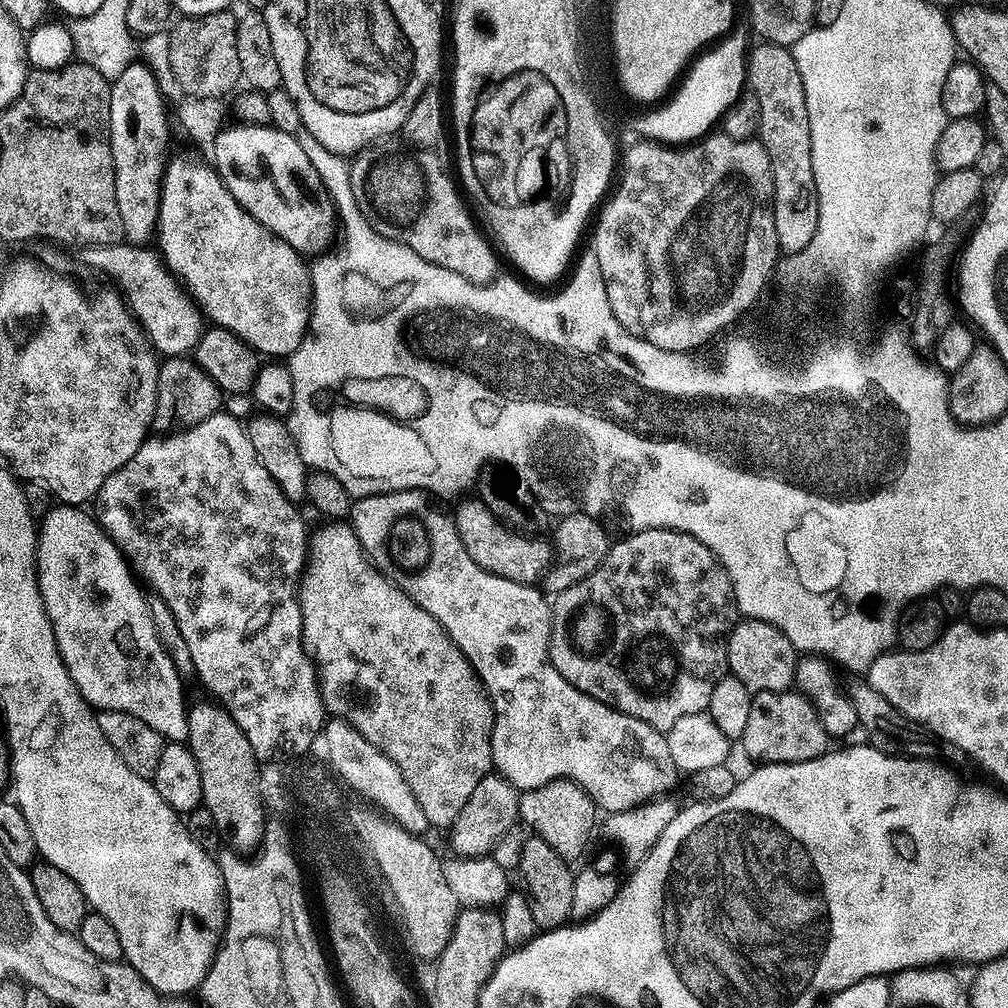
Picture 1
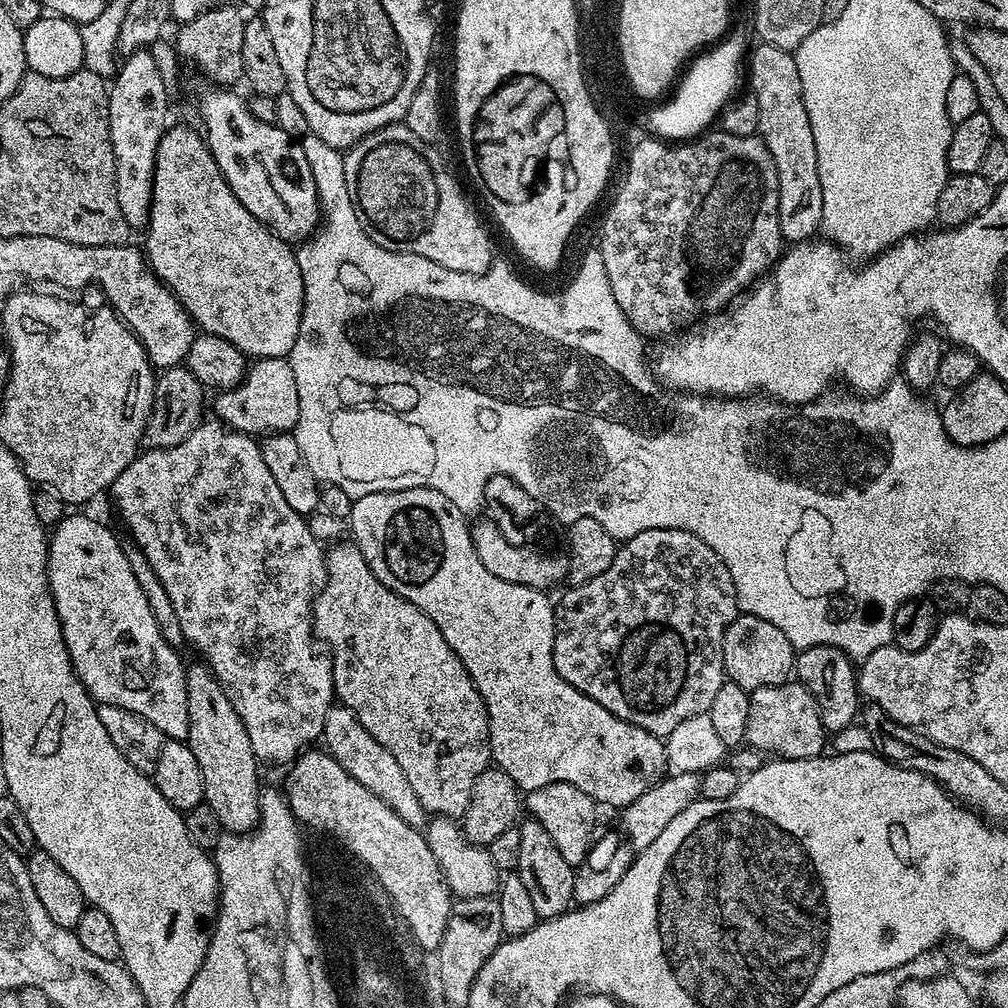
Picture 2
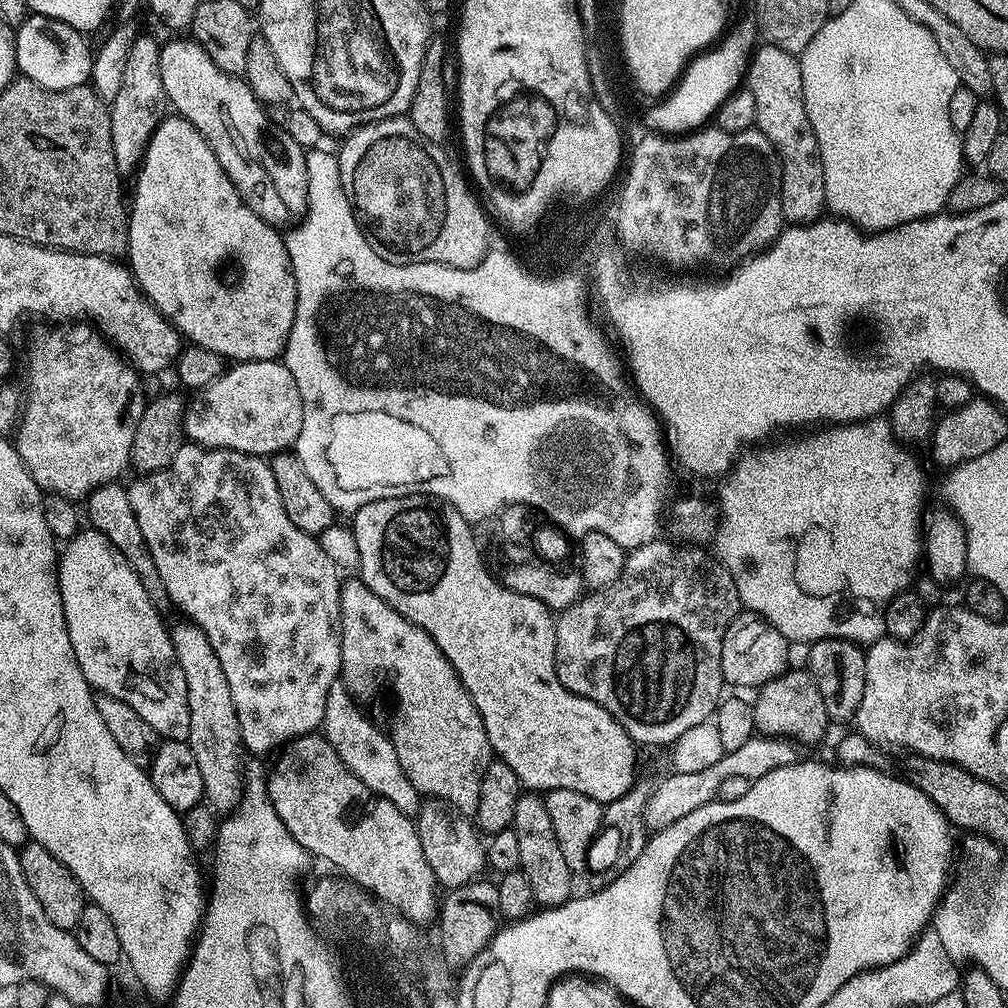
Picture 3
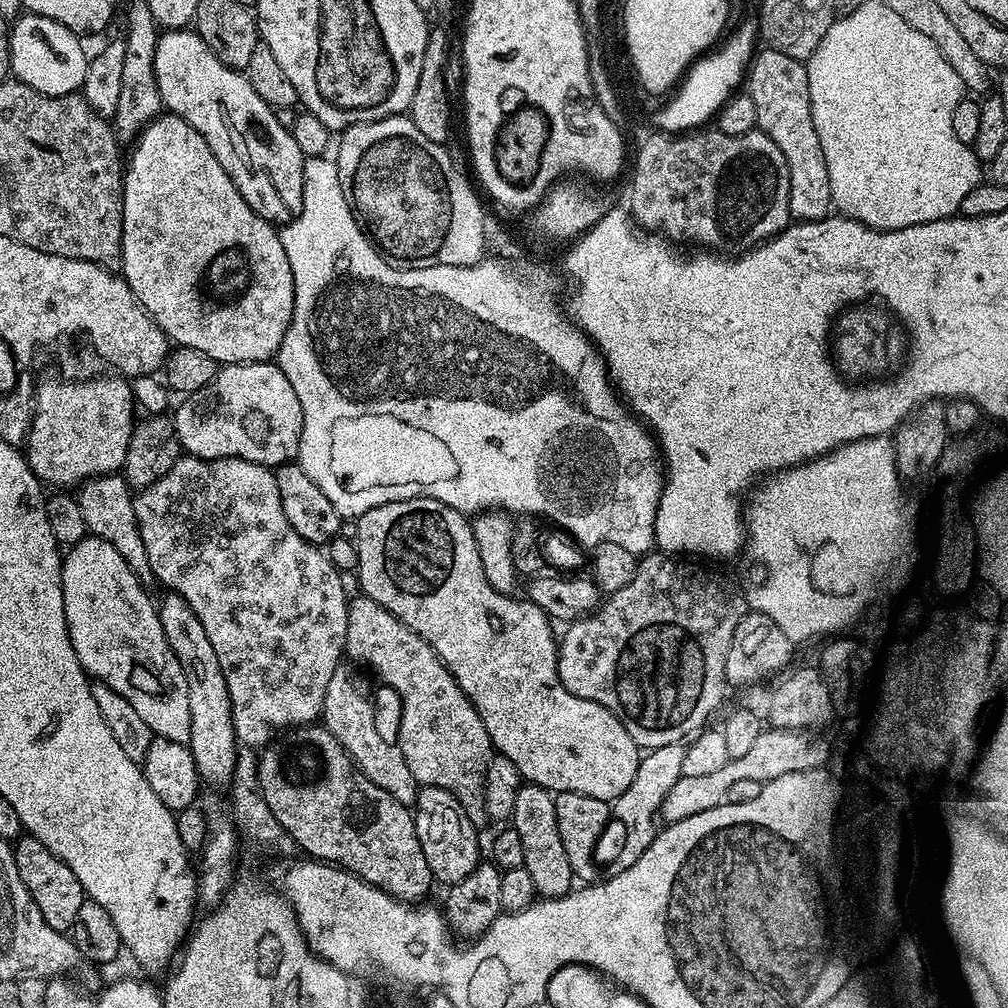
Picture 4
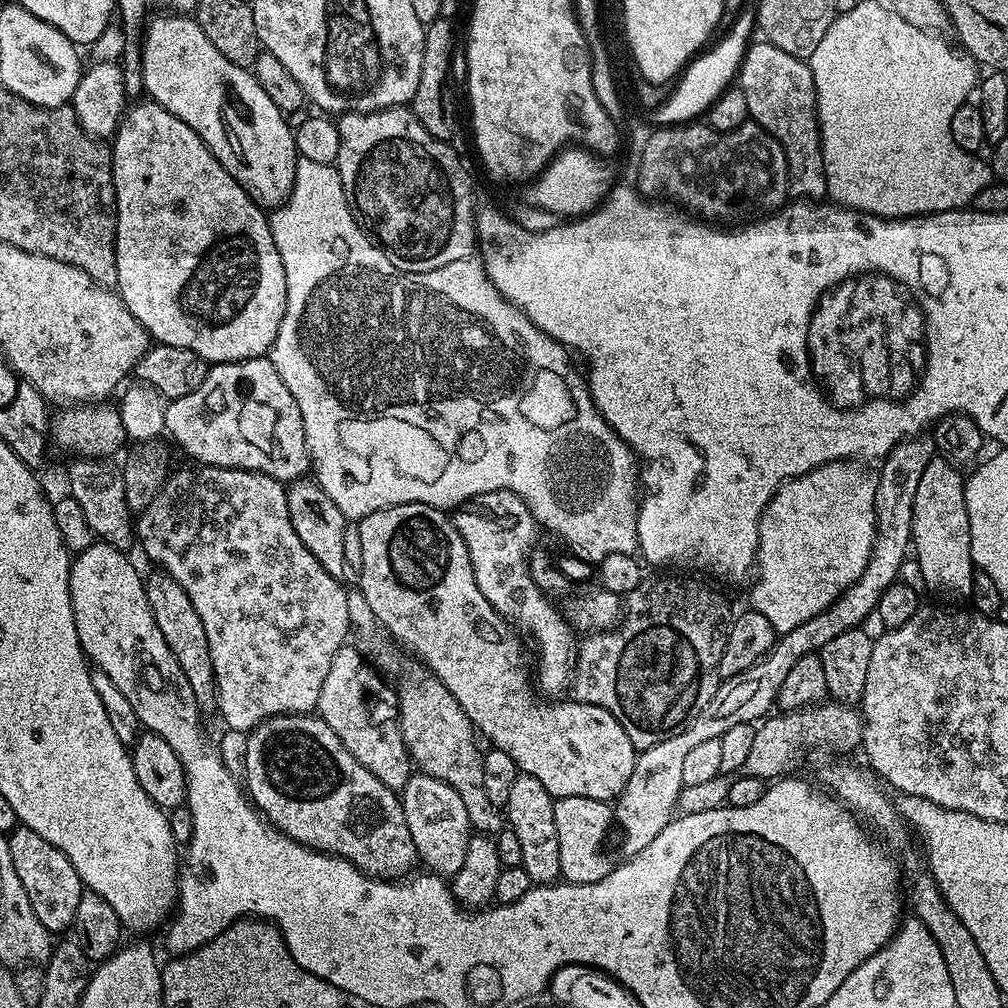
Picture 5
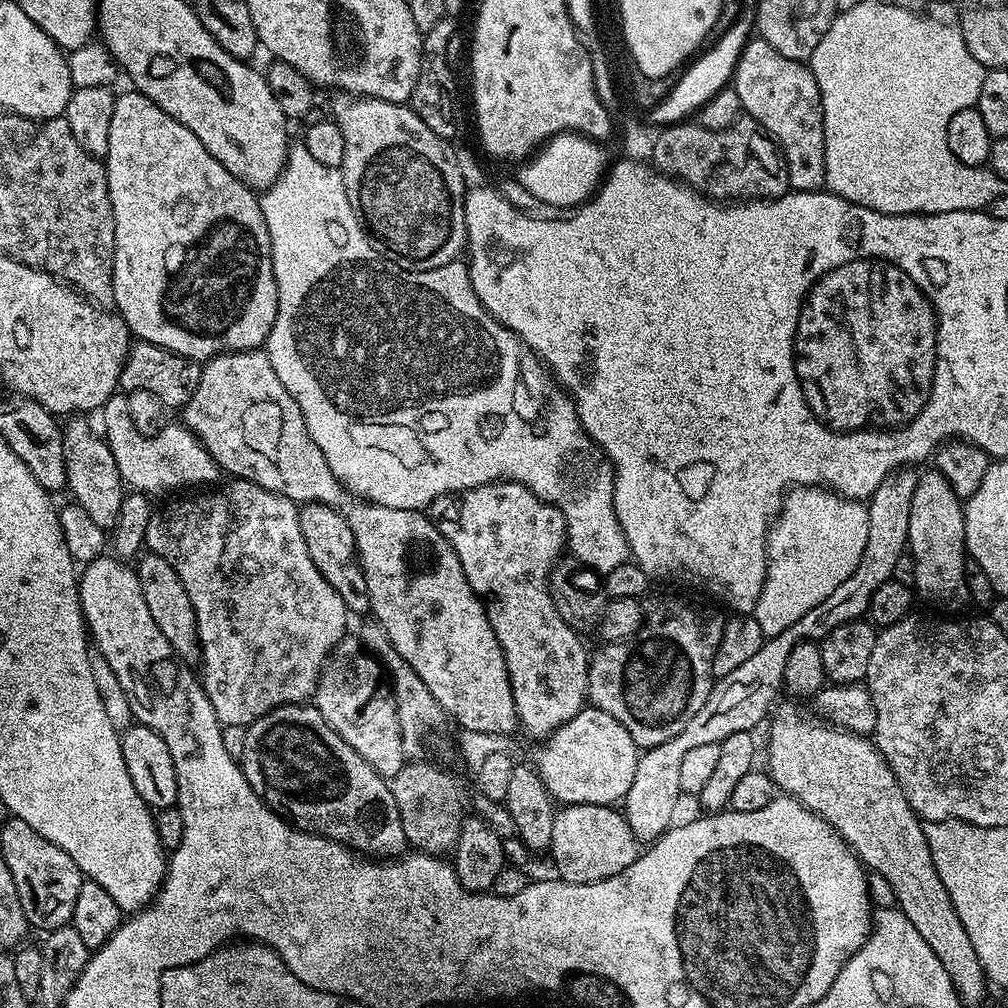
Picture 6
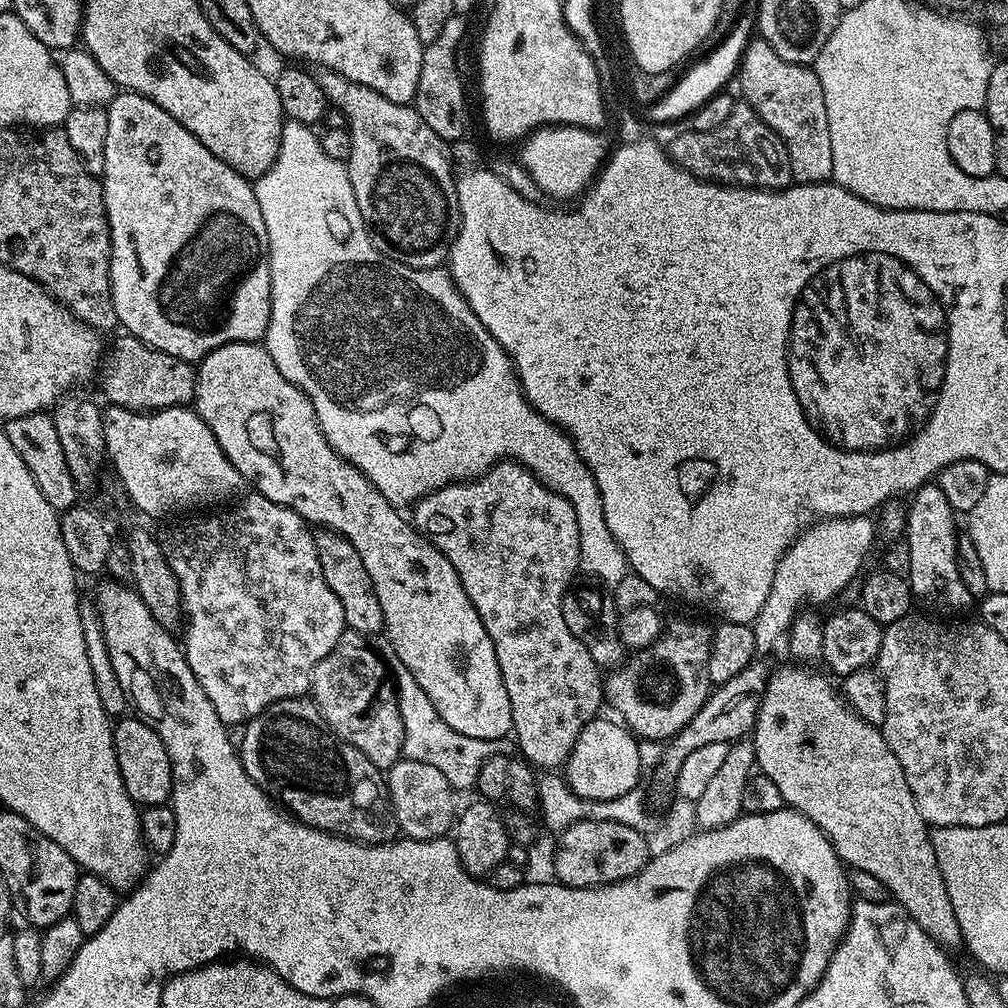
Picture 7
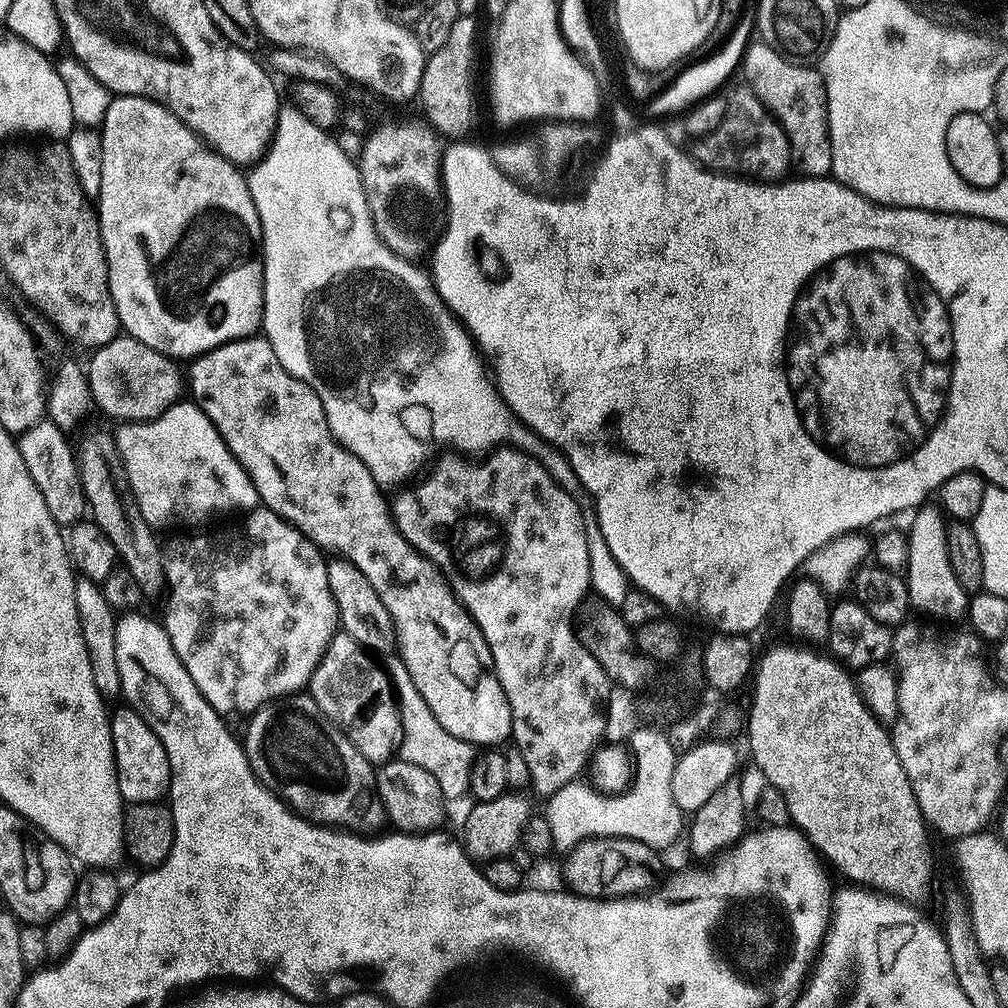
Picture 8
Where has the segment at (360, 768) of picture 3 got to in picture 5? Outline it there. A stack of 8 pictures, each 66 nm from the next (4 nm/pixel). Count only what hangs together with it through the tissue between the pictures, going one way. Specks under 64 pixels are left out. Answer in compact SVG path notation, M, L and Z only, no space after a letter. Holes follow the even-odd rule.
M345 646L334 654L334 662L330 662L330 671L326 673L326 682L322 682L322 694L318 694L316 708L320 719L338 734L342 746L382 782L391 792L399 793L406 786L408 777L414 771L408 747L404 745L404 737L395 727L383 728L376 724L372 717L372 692L380 688L381 673L361 654L355 646Z

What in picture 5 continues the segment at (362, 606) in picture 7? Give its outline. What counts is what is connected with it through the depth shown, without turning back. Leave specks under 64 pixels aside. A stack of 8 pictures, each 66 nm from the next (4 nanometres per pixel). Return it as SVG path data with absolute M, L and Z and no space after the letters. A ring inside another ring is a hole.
M299 478L291 481L286 488L286 510L290 510L290 526L294 526L294 534L302 538L302 546L318 558L322 570L337 578L343 577L344 567L348 564L348 527L349 521L334 506L330 494L322 490L315 479Z

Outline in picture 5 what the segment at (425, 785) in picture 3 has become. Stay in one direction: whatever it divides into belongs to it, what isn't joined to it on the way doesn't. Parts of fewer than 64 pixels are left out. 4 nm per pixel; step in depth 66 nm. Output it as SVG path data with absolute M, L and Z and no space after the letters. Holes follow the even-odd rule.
M416 666L413 672L404 676L400 684L400 724L398 731L404 737L404 745L413 765L419 771L430 774L458 790L458 798L470 814L470 822L477 833L496 837L506 827L506 813L499 804L490 802L486 786L482 786L482 748L476 745L478 733L472 727L470 718L458 706L454 694L442 686L437 676L427 668Z

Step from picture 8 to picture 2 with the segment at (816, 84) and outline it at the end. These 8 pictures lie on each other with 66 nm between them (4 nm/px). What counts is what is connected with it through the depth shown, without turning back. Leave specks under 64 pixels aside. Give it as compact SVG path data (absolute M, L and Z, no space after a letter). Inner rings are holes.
M757 43L757 48L753 47L750 52L750 59L747 61L746 68L750 73L752 71L752 84L750 90L758 98L758 118L760 119L760 131L758 133L764 145L770 150L770 158L774 158L774 166L778 170L778 222L780 223L780 233L784 235L785 241L789 245L799 246L805 242L811 241L815 232L821 231L824 219L822 218L822 182L818 178L818 150L814 146L814 130L810 126L810 114L806 114L806 102L802 94L802 78L798 74L798 66L796 65L796 57L792 52L782 50L778 46L770 46L769 44Z

